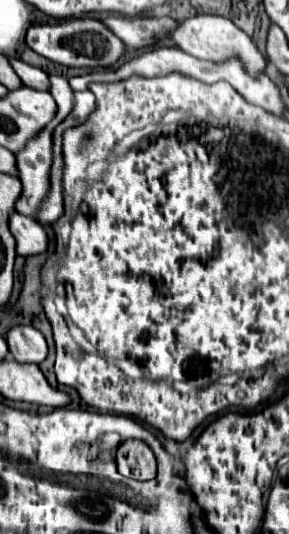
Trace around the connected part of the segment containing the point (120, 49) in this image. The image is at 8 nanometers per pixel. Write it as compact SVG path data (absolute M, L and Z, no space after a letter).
M75 18L53 26L33 26L27 32L27 44L47 60L73 68L109 68L127 52L127 46L103 22L93 18Z

